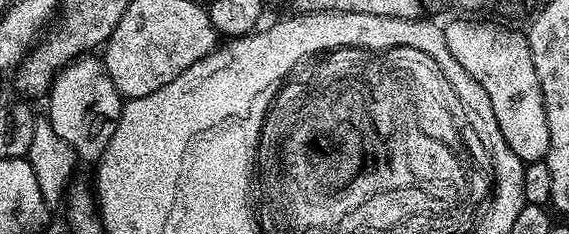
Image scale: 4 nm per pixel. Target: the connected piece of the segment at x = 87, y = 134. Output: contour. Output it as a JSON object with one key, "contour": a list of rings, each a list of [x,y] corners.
{"contour":[[[83,56],[70,63],[57,78],[48,91],[50,98],[50,114],[48,120],[65,142],[67,147],[79,159],[97,160],[102,156],[102,147],[112,140],[112,132],[116,132],[116,124],[122,115],[124,99],[112,84],[112,80],[104,73],[104,67],[97,57]]]}

